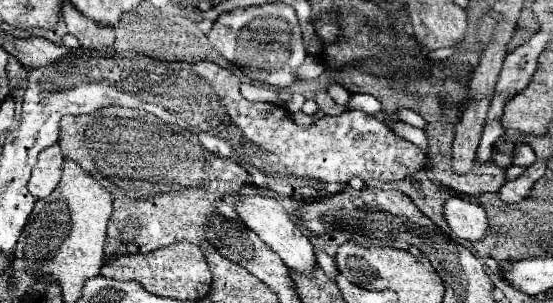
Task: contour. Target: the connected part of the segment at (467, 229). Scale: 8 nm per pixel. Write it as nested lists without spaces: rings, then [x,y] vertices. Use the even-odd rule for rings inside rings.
[[[448,197],[444,201],[444,219],[458,239],[476,241],[476,239],[484,237],[486,229],[488,229],[486,213],[480,209],[482,207],[476,201]]]

